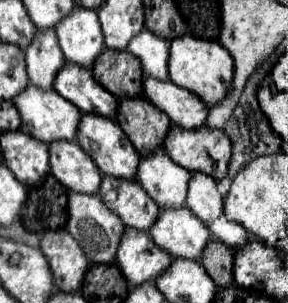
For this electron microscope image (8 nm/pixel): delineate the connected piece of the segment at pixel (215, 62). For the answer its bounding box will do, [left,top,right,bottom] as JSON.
[169,34,233,106]

